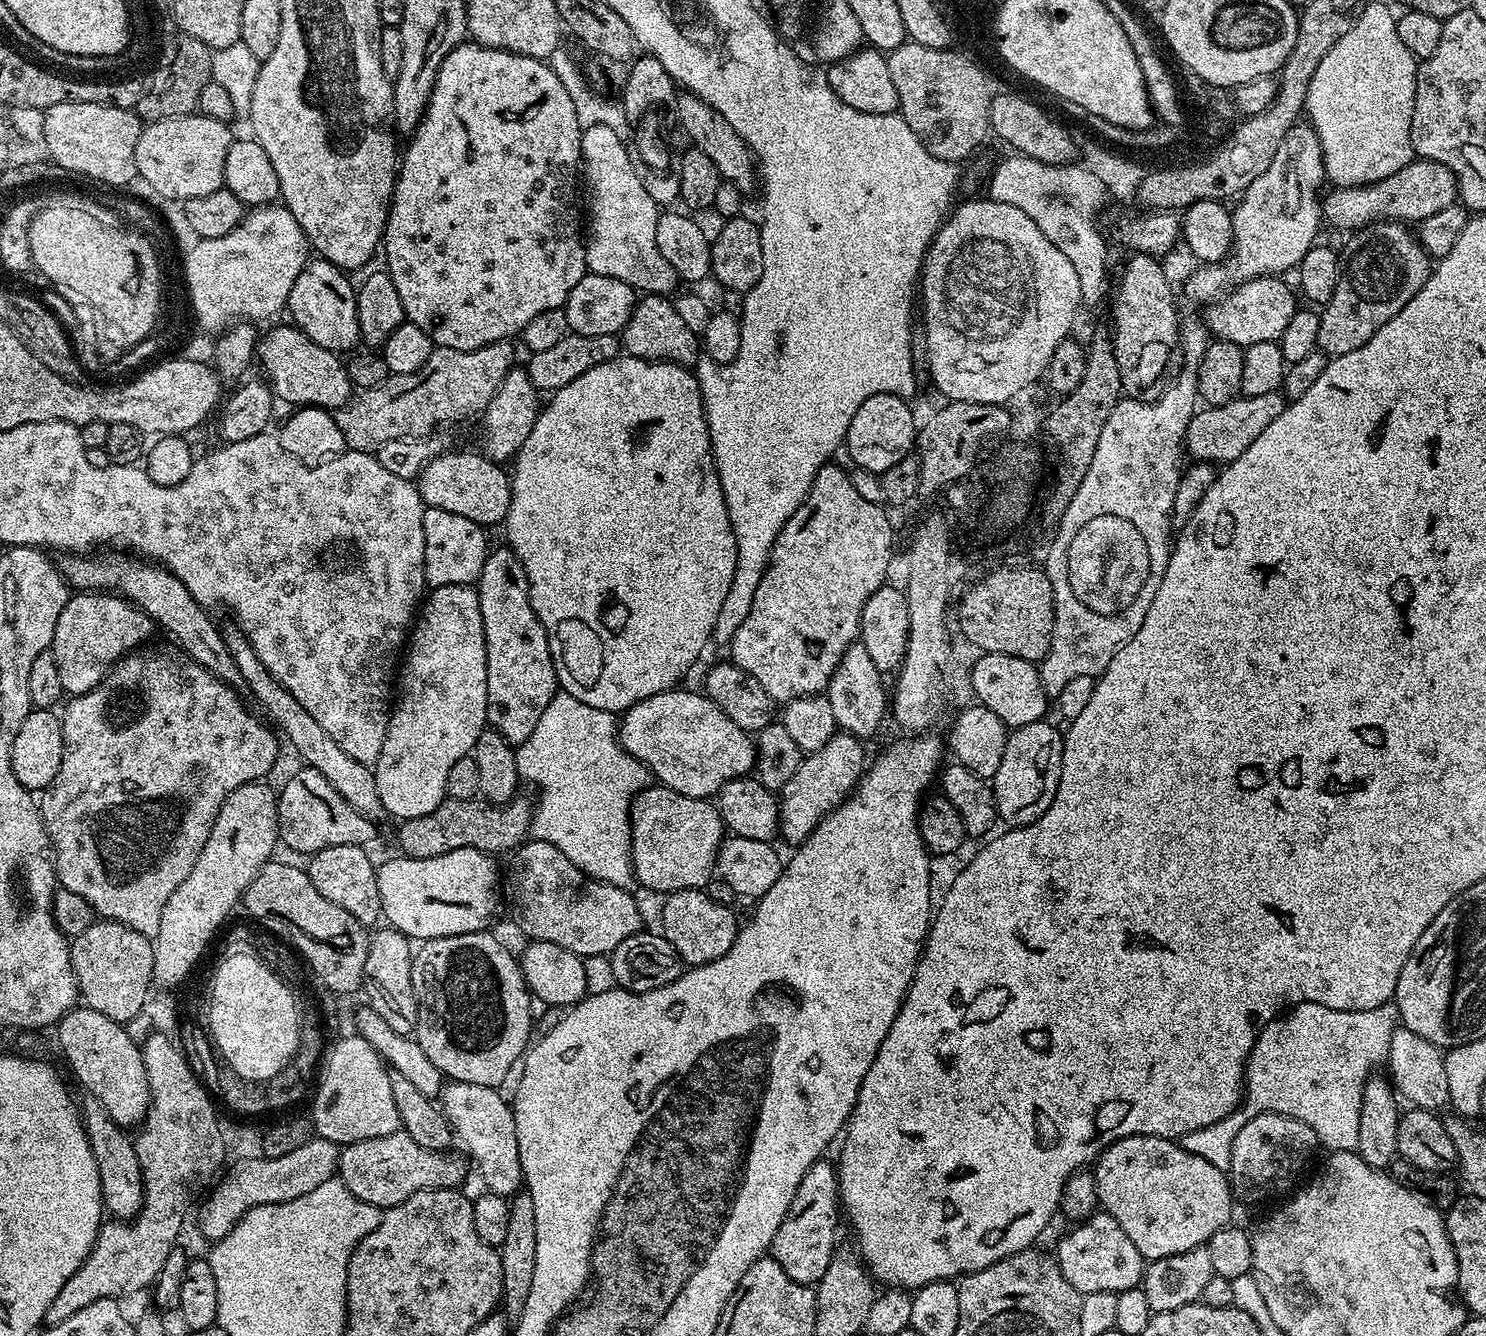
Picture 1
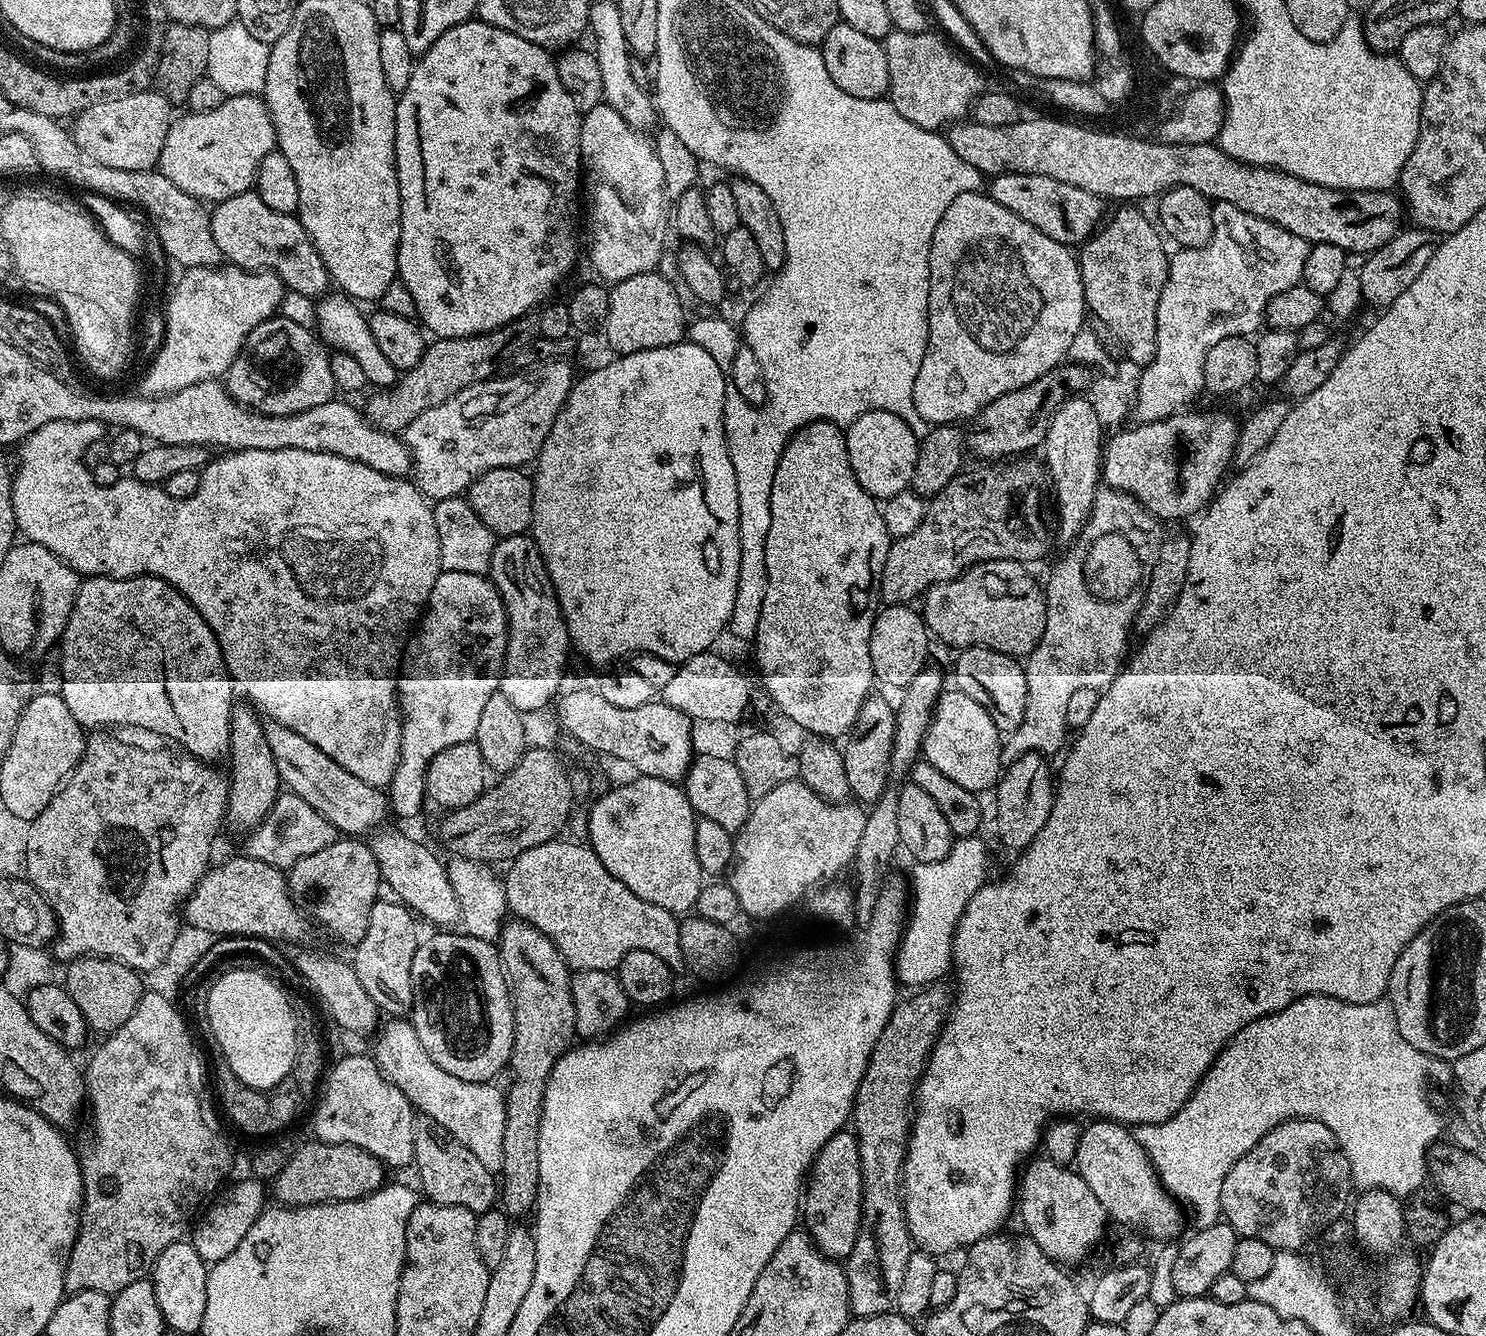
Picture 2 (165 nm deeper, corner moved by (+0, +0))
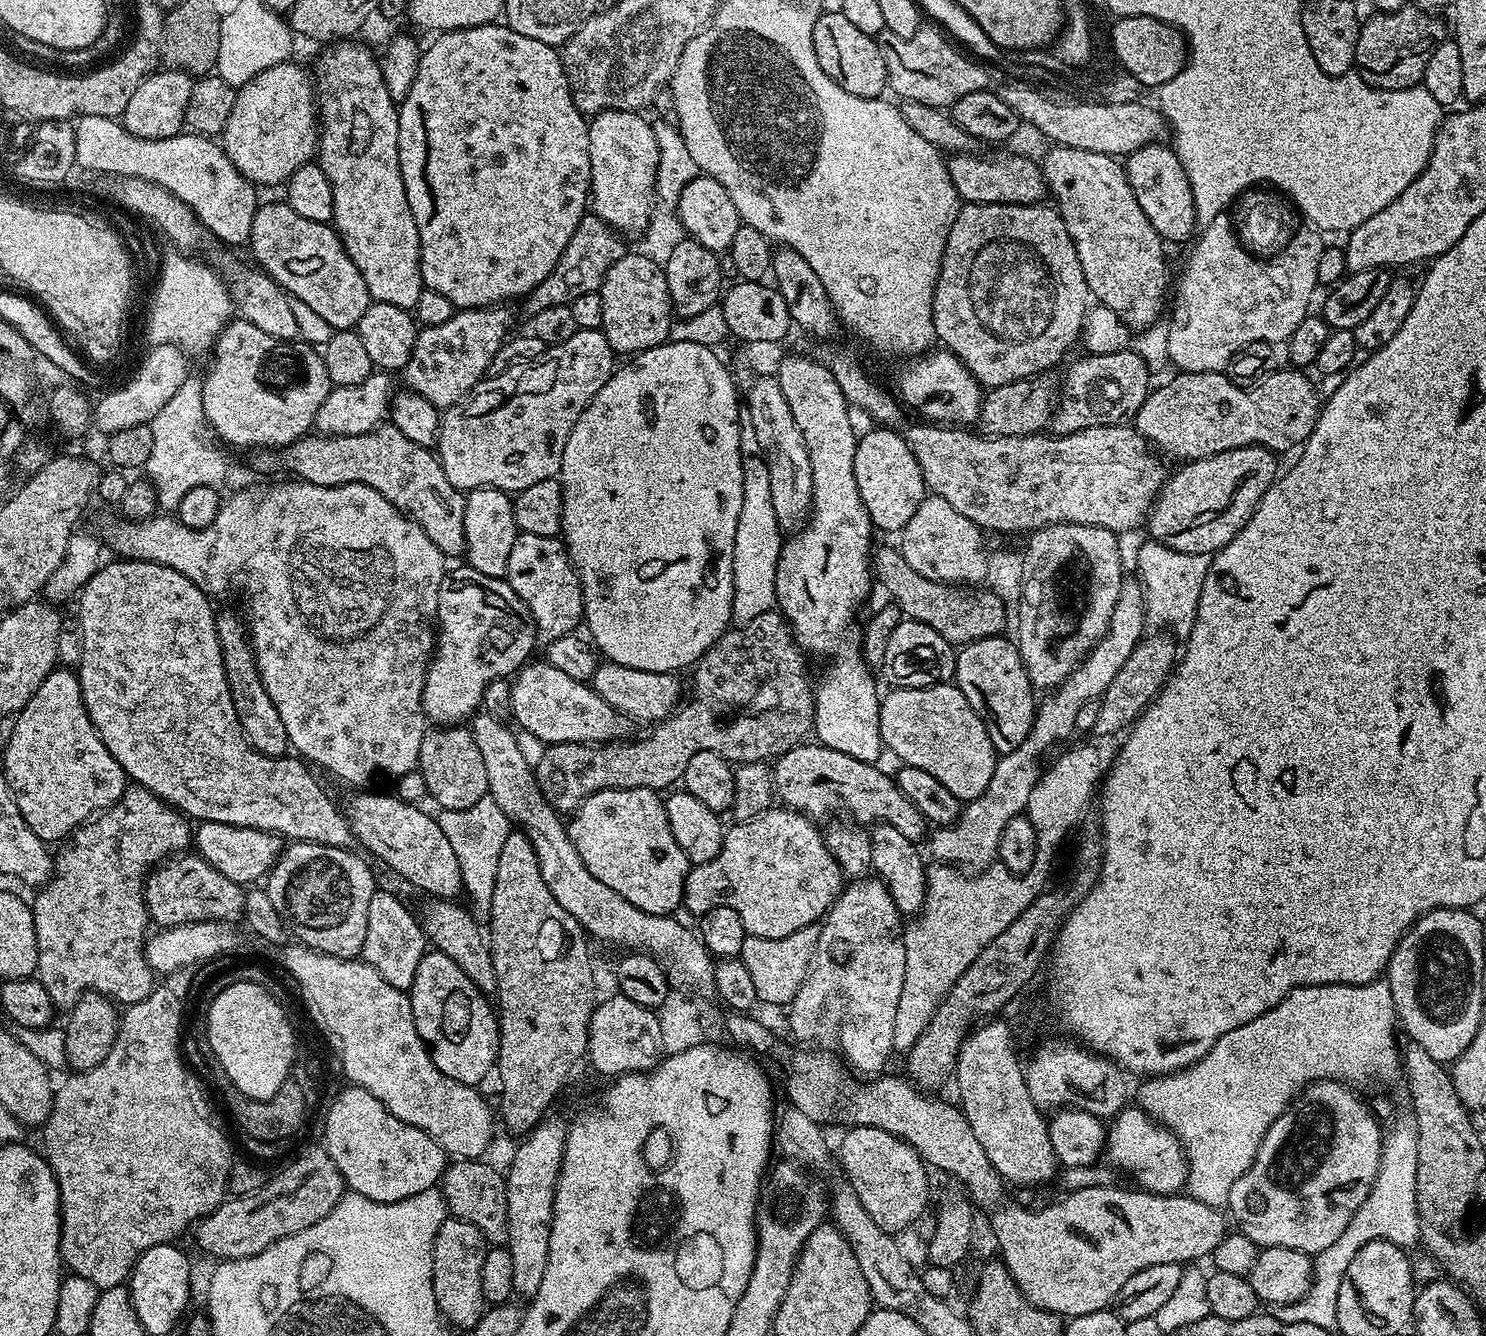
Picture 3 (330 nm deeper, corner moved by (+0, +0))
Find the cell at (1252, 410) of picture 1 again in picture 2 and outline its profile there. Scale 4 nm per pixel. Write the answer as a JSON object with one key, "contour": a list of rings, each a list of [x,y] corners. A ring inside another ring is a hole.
{"contour":[[[1181,411],[1177,415],[1167,416],[1165,420],[1140,422],[1135,425],[1137,428],[1125,427],[1120,430],[1125,432],[1120,432],[1109,440],[1107,437],[1102,448],[1103,483],[1118,492],[1127,492],[1129,496],[1133,496],[1145,513],[1157,516],[1157,521],[1184,520],[1187,516],[1195,517],[1203,513],[1222,481],[1229,475],[1228,467],[1233,467],[1234,464],[1240,424],[1220,412],[1192,411]]]}

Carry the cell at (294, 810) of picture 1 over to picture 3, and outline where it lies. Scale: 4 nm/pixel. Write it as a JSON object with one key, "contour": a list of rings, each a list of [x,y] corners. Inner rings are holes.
{"contour":[[[203,821],[194,832],[194,848],[199,856],[218,874],[226,874],[230,882],[252,886],[263,881],[276,865],[282,851],[281,837],[273,832],[246,826],[230,826],[226,822]]]}

